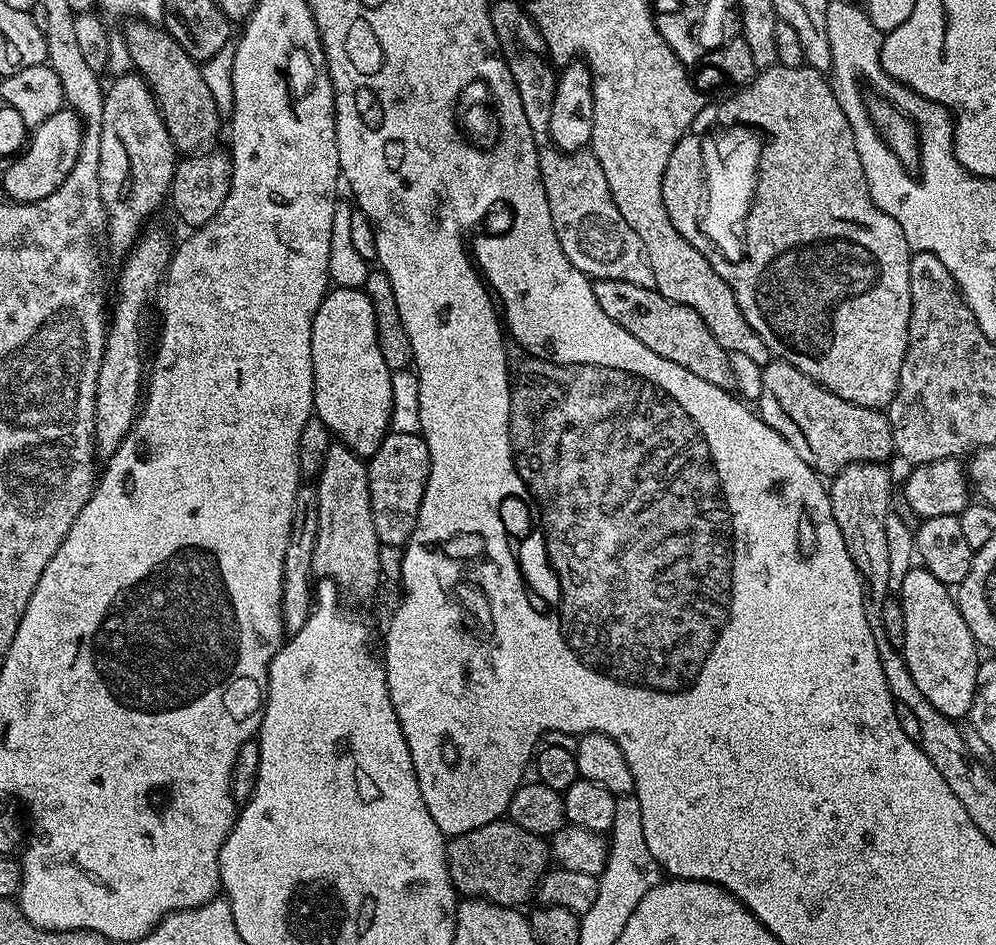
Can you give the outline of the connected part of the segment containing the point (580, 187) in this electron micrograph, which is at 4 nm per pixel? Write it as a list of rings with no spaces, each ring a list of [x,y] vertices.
[[[511,43],[506,52],[518,98],[522,98],[522,111],[526,113],[526,122],[530,122],[539,149],[540,177],[546,190],[546,202],[550,202],[554,234],[566,258],[592,280],[621,280],[634,282],[634,286],[655,288],[654,270],[650,270],[642,238],[638,238],[638,234],[626,226],[626,218],[618,214],[618,206],[610,194],[610,186],[606,186],[606,174],[602,174],[598,158],[591,150],[561,152],[559,148],[549,146],[550,110],[557,78],[553,65],[540,54],[536,58],[520,55]]]

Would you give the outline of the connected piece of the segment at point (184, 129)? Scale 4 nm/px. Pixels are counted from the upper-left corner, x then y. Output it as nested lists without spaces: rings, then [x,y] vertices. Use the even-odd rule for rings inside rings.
[[[133,19],[122,33],[124,45],[128,47],[131,67],[148,83],[153,98],[162,116],[162,122],[177,153],[199,154],[209,151],[220,132],[222,113],[215,106],[214,97],[202,78],[201,65],[174,42],[174,38],[163,27],[155,23]]]

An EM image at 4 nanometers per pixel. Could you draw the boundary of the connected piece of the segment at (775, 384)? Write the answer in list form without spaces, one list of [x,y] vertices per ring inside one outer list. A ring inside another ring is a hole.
[[[769,359],[762,369],[762,392],[758,401],[760,419],[782,434],[782,438],[794,446],[794,454],[814,471],[831,478],[851,464],[884,464],[893,459],[894,438],[883,411],[838,398],[838,394],[827,392],[802,374],[802,370],[782,359]]]

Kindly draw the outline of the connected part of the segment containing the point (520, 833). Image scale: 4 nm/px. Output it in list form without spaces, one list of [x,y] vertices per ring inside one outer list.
[[[507,818],[490,822],[486,826],[478,826],[478,830],[470,830],[465,836],[453,836],[447,841],[448,873],[452,886],[464,898],[483,898],[490,904],[501,904],[507,908],[524,906],[528,899],[533,899],[539,889],[544,873],[550,868],[550,848],[545,837],[530,834],[530,830],[522,830],[522,826],[513,824]]]

